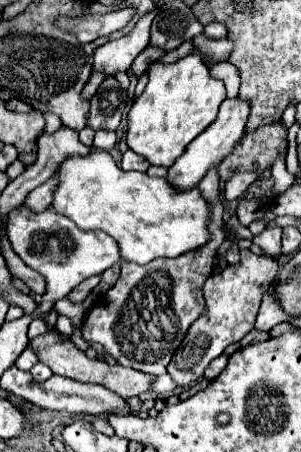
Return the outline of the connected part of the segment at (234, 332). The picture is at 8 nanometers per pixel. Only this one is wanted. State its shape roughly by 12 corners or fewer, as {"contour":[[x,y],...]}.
{"contour":[[241,250],[241,262],[211,274],[205,310],[177,348],[179,386],[255,324],[277,258]]}

